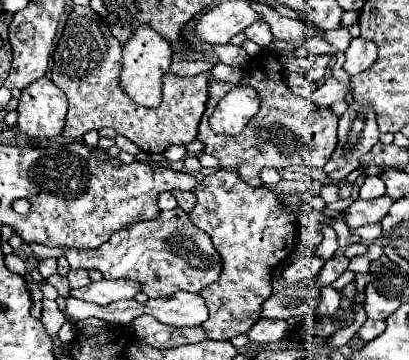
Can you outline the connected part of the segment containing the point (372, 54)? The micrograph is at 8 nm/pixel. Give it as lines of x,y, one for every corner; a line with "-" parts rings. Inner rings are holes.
353,38
347,52
345,52
345,64
343,70
353,76
361,70
367,70
377,60
377,46
363,38

